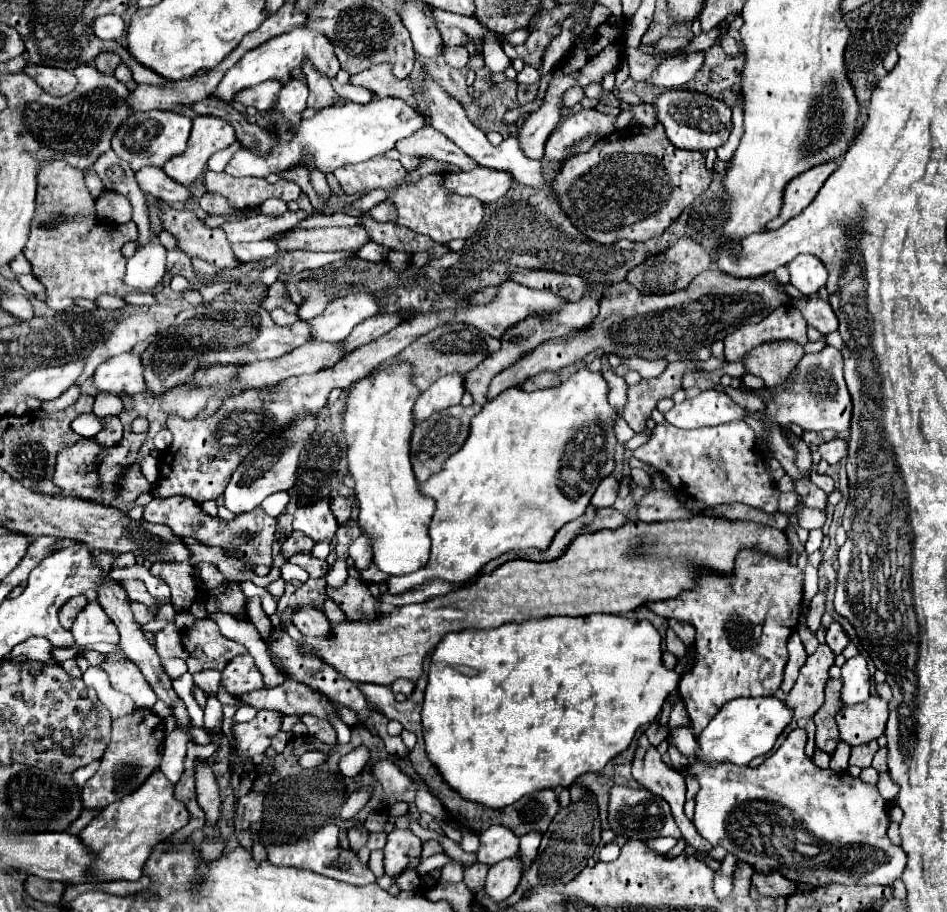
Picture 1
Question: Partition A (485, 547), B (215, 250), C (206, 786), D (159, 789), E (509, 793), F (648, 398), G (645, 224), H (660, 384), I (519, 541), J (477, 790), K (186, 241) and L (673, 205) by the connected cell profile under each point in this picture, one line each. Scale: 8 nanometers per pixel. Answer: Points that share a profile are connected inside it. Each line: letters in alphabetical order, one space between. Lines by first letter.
A I
B K
C
D
E J
F H
G L

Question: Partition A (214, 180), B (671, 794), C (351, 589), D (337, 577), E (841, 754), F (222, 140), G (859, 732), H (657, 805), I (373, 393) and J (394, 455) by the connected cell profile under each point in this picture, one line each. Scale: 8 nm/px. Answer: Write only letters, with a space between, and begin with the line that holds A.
A
B
C
D
E
F
G
H
I J

